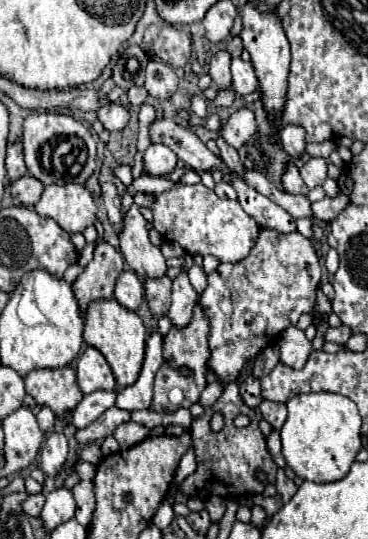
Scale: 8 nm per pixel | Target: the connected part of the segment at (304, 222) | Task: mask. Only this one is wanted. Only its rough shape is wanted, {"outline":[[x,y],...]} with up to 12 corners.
{"outline":[[299,218],[297,220],[297,230],[307,236],[317,252],[319,250],[319,242],[313,238],[311,234],[311,226],[313,222],[309,218]]}

